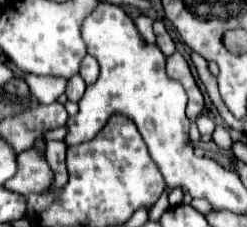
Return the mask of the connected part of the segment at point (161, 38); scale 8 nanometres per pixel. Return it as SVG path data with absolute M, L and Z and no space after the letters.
M154 20L154 34L156 34L156 46L162 50L164 56L170 56L176 48L174 48L174 42L172 42L170 34L166 32L162 20Z

